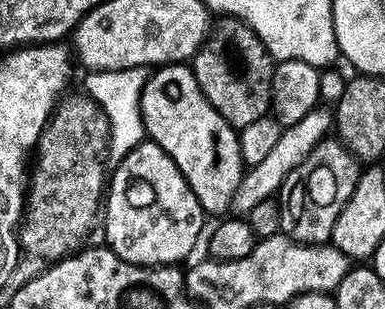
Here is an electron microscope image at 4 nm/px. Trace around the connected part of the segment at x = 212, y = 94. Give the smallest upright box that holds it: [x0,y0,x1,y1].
[190,17,274,131]

